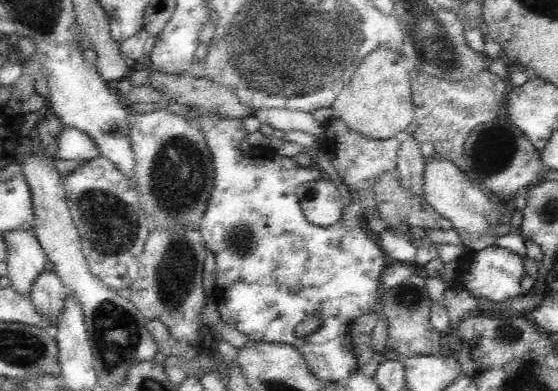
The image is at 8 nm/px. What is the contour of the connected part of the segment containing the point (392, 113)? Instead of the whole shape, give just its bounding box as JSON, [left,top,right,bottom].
[331,46,414,139]

